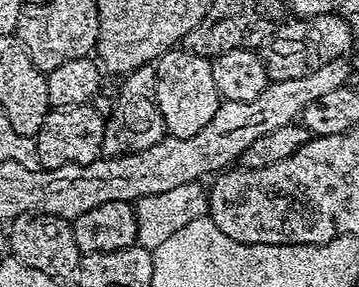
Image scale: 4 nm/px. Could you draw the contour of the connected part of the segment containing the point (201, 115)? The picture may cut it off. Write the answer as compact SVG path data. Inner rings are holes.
M175 47L169 49L156 62L156 99L160 115L171 137L188 137L202 131L215 115L220 98L216 82L212 80L211 58L201 57L192 51Z

